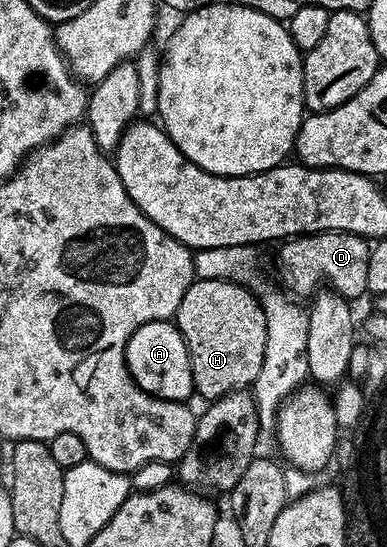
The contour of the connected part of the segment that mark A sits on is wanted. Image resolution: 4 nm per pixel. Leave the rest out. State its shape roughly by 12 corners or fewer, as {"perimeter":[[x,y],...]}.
{"perimeter":[[153,320],[126,343],[130,377],[150,396],[195,395],[177,323]]}

